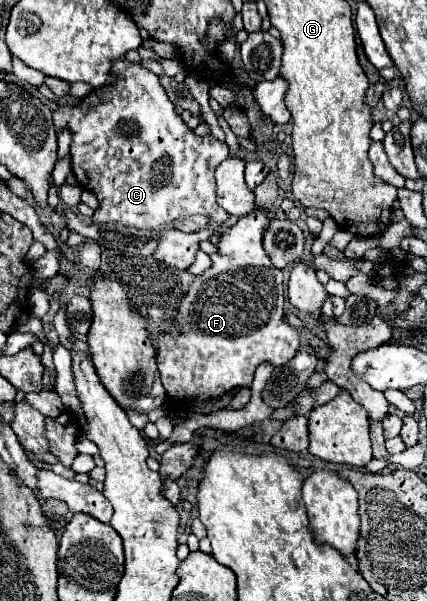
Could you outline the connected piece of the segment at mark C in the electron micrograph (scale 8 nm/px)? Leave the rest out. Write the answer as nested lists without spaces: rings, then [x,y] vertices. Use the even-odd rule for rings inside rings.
[[[118,59],[118,61],[112,65],[112,75],[116,77],[114,83],[110,83],[110,85],[106,85],[106,87],[100,87],[98,91],[92,89],[84,99],[80,99],[80,103],[76,103],[76,105],[58,105],[58,109],[54,111],[54,127],[56,127],[56,131],[58,131],[58,133],[60,133],[60,131],[70,131],[70,133],[72,133],[72,143],[70,143],[72,173],[74,173],[78,185],[80,185],[82,189],[92,191],[92,193],[96,195],[96,199],[100,201],[100,209],[94,211],[94,217],[92,217],[92,221],[98,223],[98,225],[100,225],[100,223],[118,221],[118,223],[122,223],[122,225],[130,225],[130,227],[138,227],[138,229],[156,229],[156,227],[162,227],[162,225],[168,227],[168,225],[170,225],[174,219],[178,219],[178,217],[186,217],[186,215],[208,215],[208,217],[210,217],[210,225],[204,227],[204,229],[200,229],[200,231],[196,231],[196,233],[182,233],[182,231],[176,231],[176,229],[166,229],[166,233],[164,233],[164,237],[162,237],[162,241],[160,241],[160,245],[158,245],[158,249],[156,249],[156,253],[154,253],[154,257],[156,257],[158,261],[162,261],[162,263],[166,263],[166,265],[170,265],[170,267],[188,269],[188,267],[192,265],[192,261],[194,261],[194,255],[196,255],[196,251],[198,251],[200,239],[210,239],[212,231],[216,231],[216,229],[228,219],[228,213],[216,203],[216,185],[214,185],[214,169],[216,169],[218,163],[222,163],[222,161],[228,157],[228,145],[222,143],[222,141],[218,141],[214,135],[198,137],[192,129],[188,129],[186,123],[182,121],[182,117],[176,113],[174,105],[170,105],[170,99],[166,97],[162,85],[160,85],[160,81],[158,81],[158,77],[156,77],[152,71],[148,71],[146,67],[142,67],[142,63],[132,63],[132,61],[128,61],[128,59]]]

